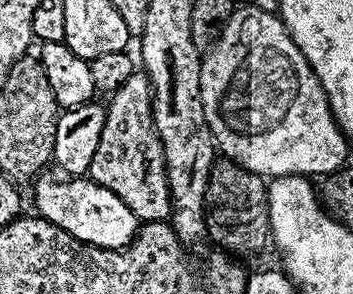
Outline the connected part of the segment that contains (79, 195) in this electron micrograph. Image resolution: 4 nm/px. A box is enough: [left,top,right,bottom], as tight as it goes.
[36,176,139,250]

